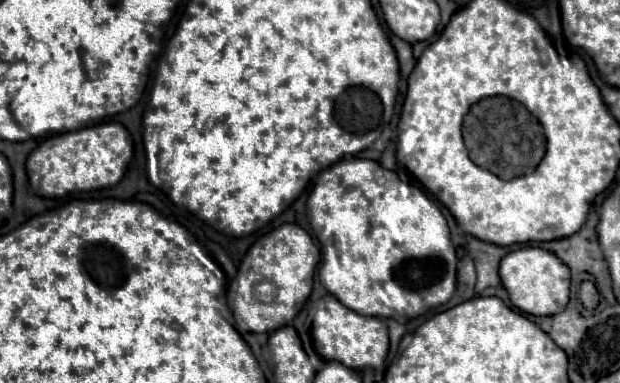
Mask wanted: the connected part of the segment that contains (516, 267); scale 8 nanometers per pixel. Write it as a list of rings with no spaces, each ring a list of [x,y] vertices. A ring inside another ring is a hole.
[[[523,247],[507,253],[499,263],[499,277],[515,307],[529,315],[555,315],[569,301],[569,269],[553,253],[539,247]]]

